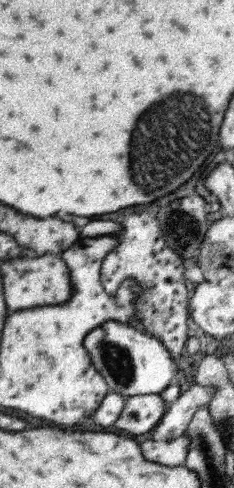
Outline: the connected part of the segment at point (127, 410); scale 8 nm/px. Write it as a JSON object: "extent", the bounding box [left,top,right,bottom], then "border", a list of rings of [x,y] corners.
{"extent":[114,394,166,435],"border":[[[160,394],[126,396],[124,411],[120,413],[120,419],[114,423],[114,427],[142,435],[153,431],[165,411],[166,405]]]}

